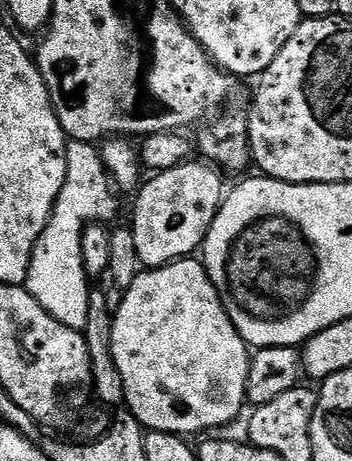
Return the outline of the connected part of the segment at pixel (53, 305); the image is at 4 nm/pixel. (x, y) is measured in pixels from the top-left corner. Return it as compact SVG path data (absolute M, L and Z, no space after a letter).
M89 142L67 143L67 179L59 193L45 232L35 243L35 256L27 274L25 288L65 328L86 331L92 287L82 262L82 234L91 223L106 223L118 208L111 175L98 145Z

